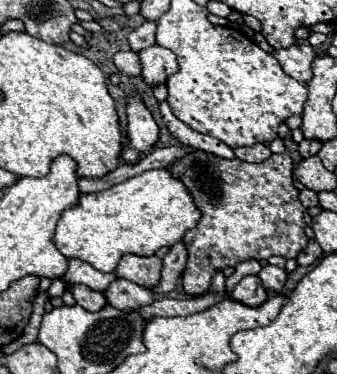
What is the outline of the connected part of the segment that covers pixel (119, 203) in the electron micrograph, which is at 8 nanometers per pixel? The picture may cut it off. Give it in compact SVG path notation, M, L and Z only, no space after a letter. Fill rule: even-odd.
M150 169L144 171L136 177L130 177L106 191L100 193L90 193L90 195L82 195L80 203L72 209L66 209L56 225L56 233L54 233L54 243L60 249L60 253L68 259L76 257L82 259L86 263L90 263L92 267L96 267L98 271L114 271L120 257L126 253L134 253L134 255L154 255L160 247L168 245L172 247L174 243L182 241L184 233L188 229L192 229L198 219L202 217L200 209L194 203L192 193L186 189L186 185L172 175L170 169Z

